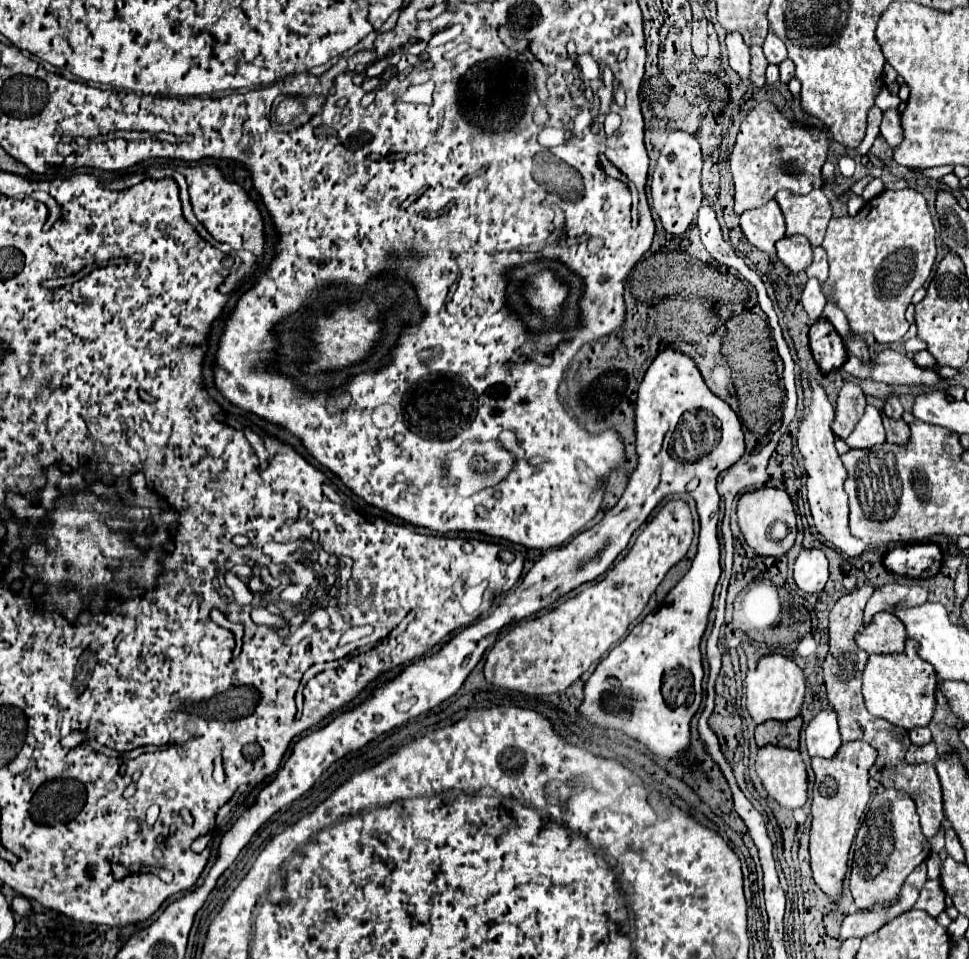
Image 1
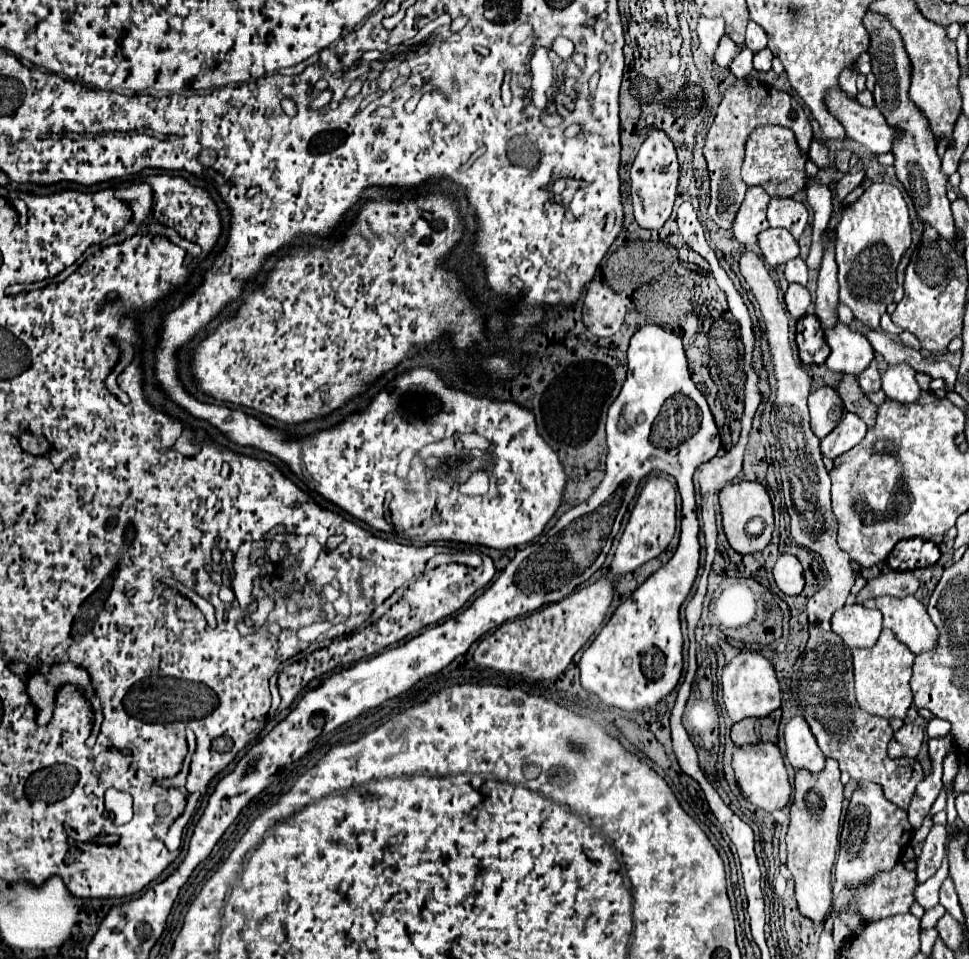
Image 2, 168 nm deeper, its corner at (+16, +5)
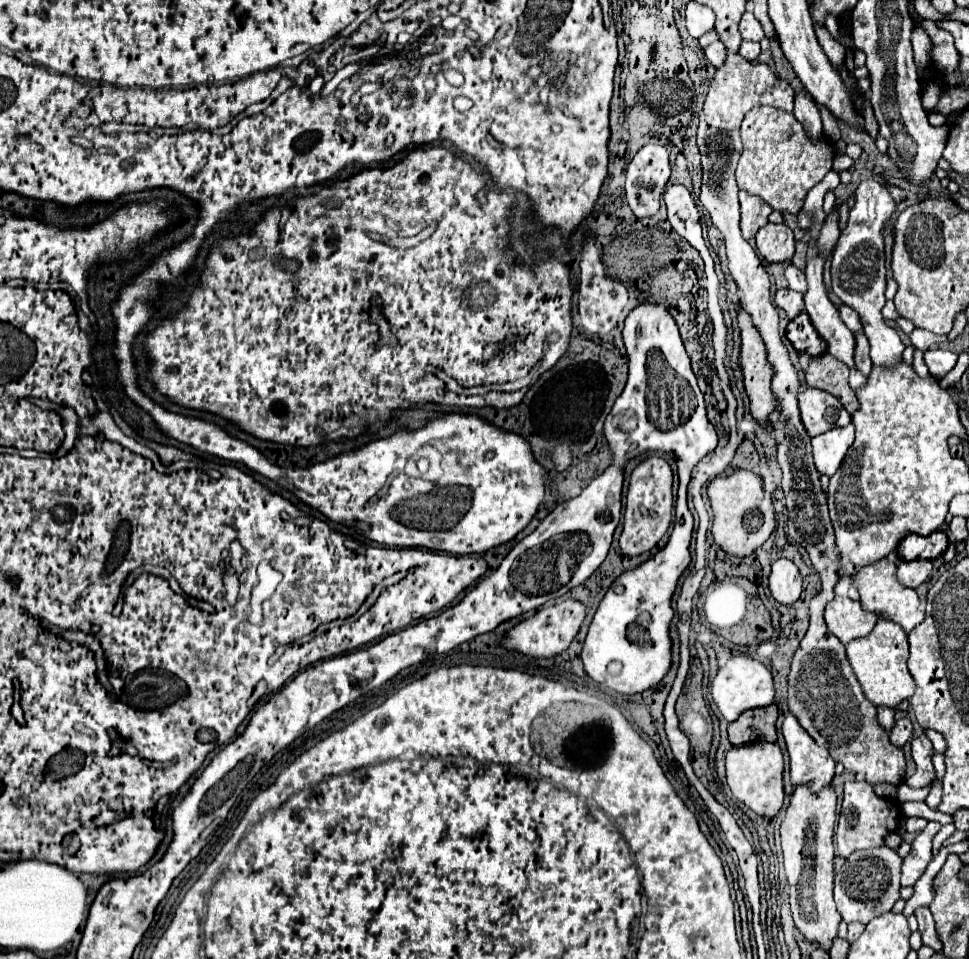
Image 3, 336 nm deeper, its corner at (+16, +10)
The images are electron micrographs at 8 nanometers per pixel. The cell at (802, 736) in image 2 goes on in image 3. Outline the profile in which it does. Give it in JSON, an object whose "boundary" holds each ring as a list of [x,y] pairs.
{"boundary":[[[792,714],[784,718],[782,734],[790,756],[790,784],[794,788],[804,784],[814,794],[830,786],[836,762],[824,748],[820,748],[808,736],[808,732],[798,724],[798,720]]]}

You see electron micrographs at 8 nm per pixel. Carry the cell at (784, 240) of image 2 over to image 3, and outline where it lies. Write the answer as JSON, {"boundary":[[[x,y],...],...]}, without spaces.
{"boundary":[[[766,224],[756,234],[756,248],[766,262],[786,262],[794,254],[794,234],[786,224]]]}

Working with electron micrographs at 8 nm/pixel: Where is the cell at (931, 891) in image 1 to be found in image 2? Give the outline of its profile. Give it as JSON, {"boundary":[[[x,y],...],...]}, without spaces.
{"boundary":[[[898,863],[892,871],[880,873],[868,889],[858,889],[858,891],[842,889],[834,899],[834,911],[838,913],[838,909],[856,907],[862,913],[866,923],[868,921],[878,921],[878,919],[884,919],[884,917],[890,917],[890,915],[898,915],[898,913],[908,913],[910,907],[916,903],[916,897],[914,897],[916,885],[918,885],[916,873],[908,871],[902,863]]]}

